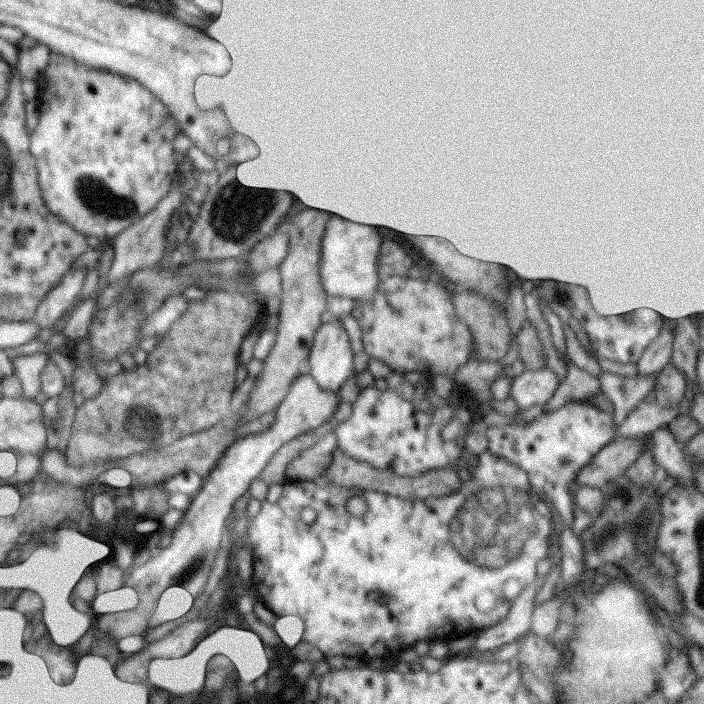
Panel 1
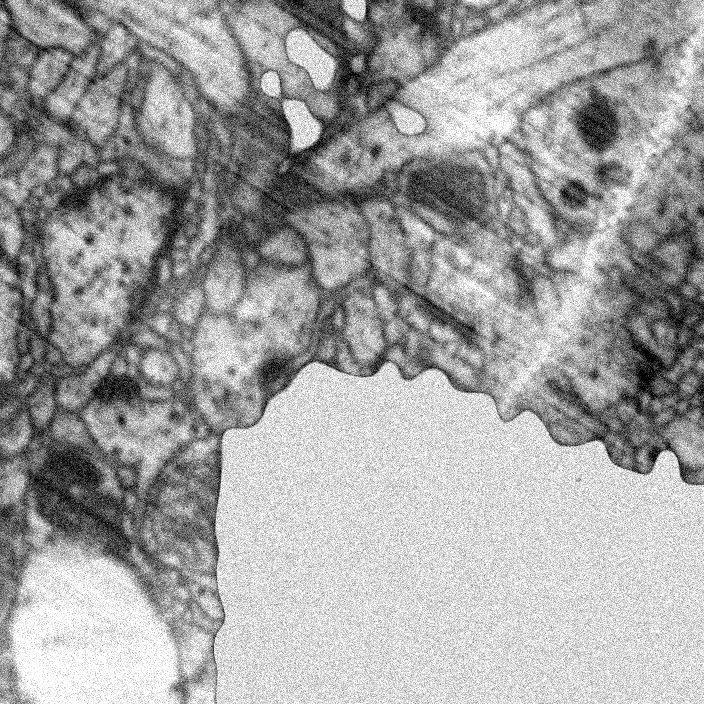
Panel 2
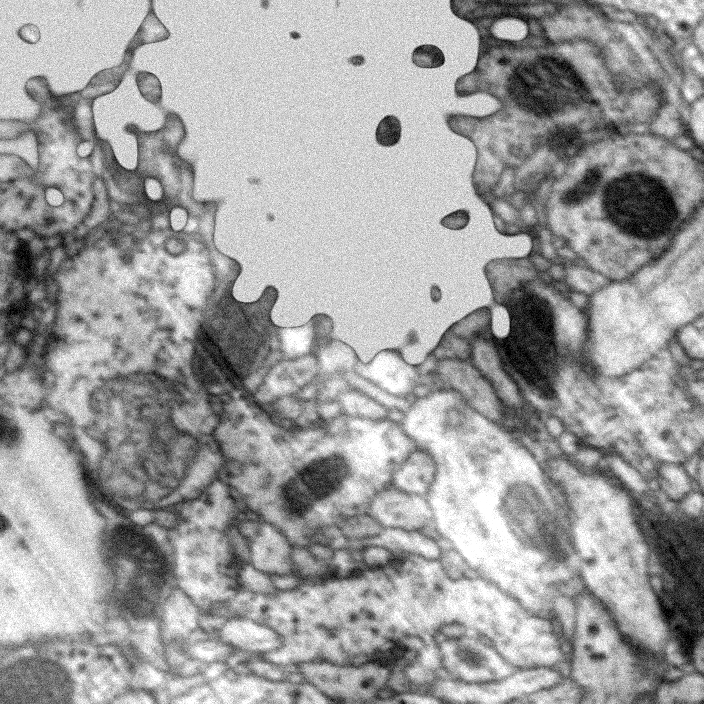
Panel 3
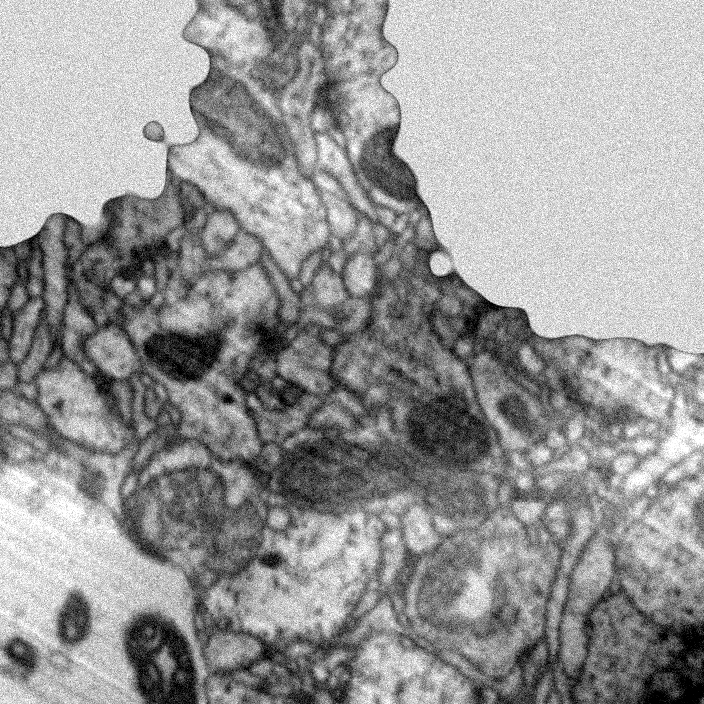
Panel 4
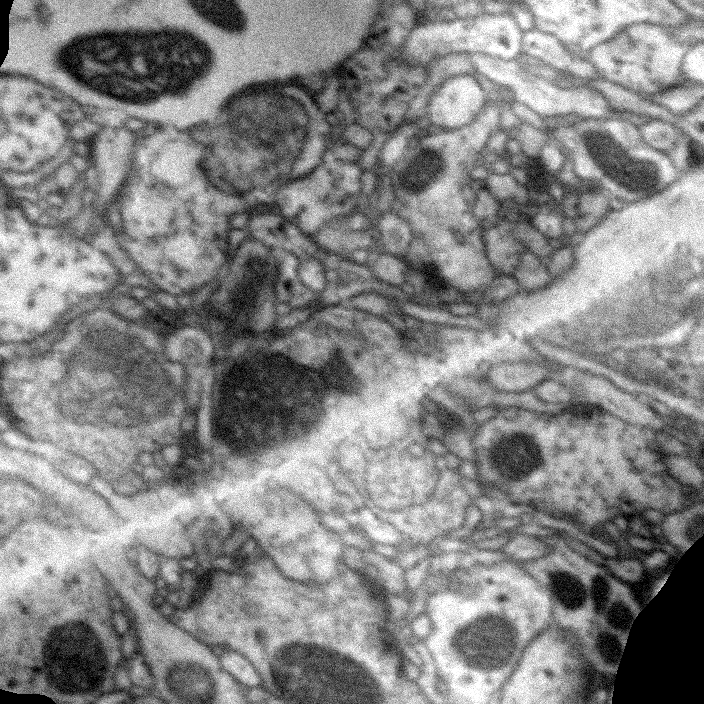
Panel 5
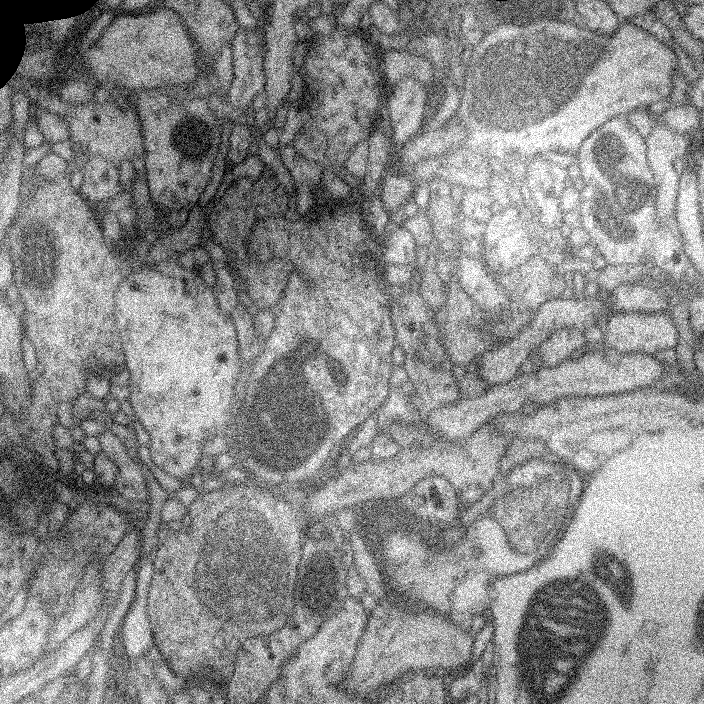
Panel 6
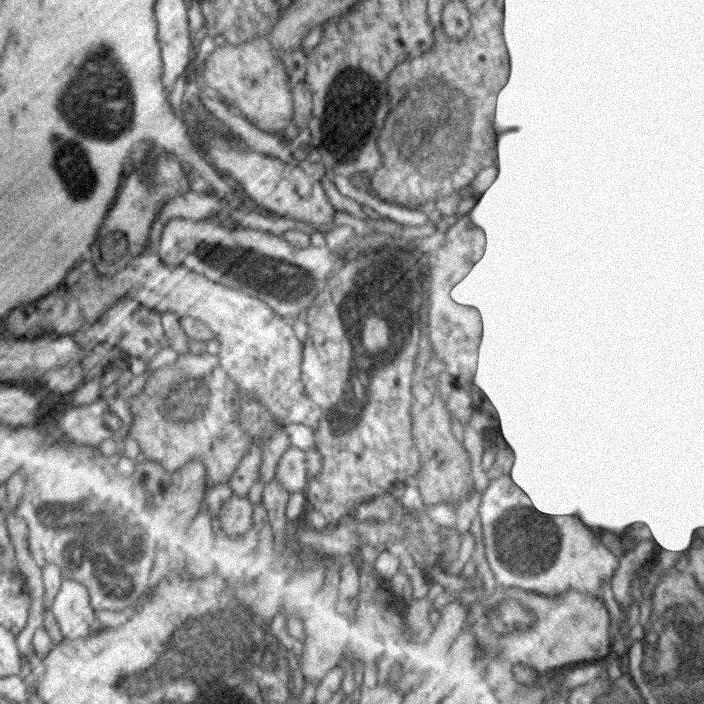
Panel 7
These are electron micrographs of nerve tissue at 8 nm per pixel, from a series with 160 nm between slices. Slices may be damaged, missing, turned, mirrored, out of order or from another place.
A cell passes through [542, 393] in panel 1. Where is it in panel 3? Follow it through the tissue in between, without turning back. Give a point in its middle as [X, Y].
[271, 555]

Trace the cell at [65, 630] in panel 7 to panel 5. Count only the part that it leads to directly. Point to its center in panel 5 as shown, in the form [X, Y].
[548, 99]

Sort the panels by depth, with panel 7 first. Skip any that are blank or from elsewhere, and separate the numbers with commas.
7, 6, 5, 4, 3, 2, 1

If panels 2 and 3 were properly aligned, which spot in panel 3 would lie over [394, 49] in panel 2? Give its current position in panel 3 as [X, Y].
[643, 413]

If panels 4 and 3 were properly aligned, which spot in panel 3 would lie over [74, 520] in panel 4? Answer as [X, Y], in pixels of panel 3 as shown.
[102, 558]

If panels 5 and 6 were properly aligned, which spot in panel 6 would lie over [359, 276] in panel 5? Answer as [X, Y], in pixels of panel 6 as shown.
[419, 377]

